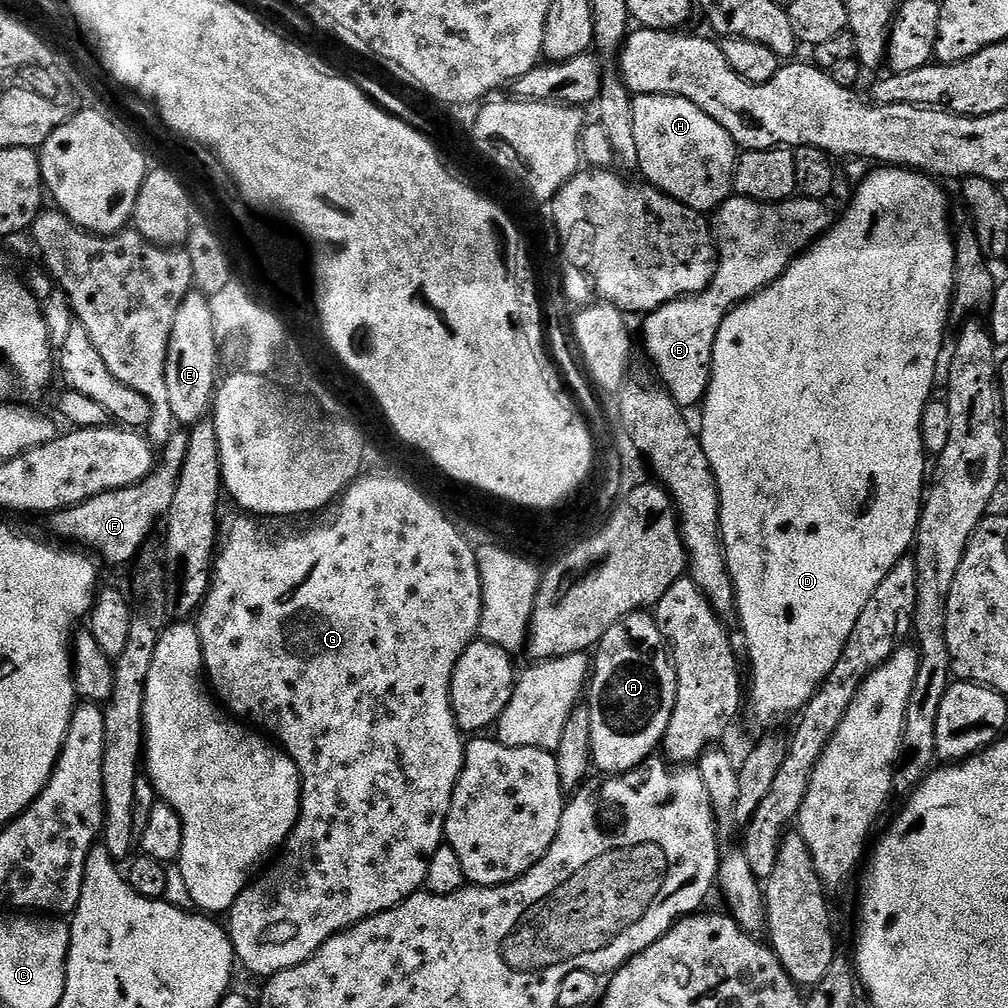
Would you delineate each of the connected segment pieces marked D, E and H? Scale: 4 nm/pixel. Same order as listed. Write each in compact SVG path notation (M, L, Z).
M882 166L876 171L865 175L859 183L860 190L852 200L848 213L837 219L832 227L807 248L802 255L792 262L792 265L779 276L770 286L763 288L758 294L754 294L748 300L743 300L737 308L722 322L718 330L718 338L714 342L714 358L712 359L712 377L708 393L704 396L700 424L698 423L698 435L702 446L706 450L706 458L710 458L710 466L714 470L716 485L720 491L720 537L724 540L724 557L730 570L730 578L734 582L736 591L736 613L740 628L744 631L744 644L748 647L748 664L752 667L752 689L747 689L746 704L752 707L752 716L760 724L776 724L784 720L788 715L799 713L800 709L806 707L810 697L820 688L822 681L828 677L830 670L834 670L834 662L842 658L842 650L858 622L858 614L866 610L866 602L870 602L870 594L878 590L878 582L890 574L890 570L903 556L909 555L910 549L916 542L916 528L920 524L920 514L924 507L926 495L926 477L930 472L930 460L924 451L924 439L922 438L922 414L926 410L928 401L933 399L932 387L936 384L936 371L940 368L940 355L945 355L944 335L948 332L948 315L952 312L954 297L956 295L956 241L953 229L950 227L950 216L948 220L948 196L939 188L933 177L910 168L899 166Z
M199 290L189 292L174 318L174 330L170 330L170 346L166 354L166 390L177 425L199 424L209 415L212 399L216 396L216 379L220 376L220 347L211 299Z
M638 96L633 99L634 110L634 143L638 146L638 172L645 176L651 187L664 192L670 198L682 202L701 214L715 213L716 209L733 195L732 179L736 173L738 145L710 118L702 114L694 102L677 96Z

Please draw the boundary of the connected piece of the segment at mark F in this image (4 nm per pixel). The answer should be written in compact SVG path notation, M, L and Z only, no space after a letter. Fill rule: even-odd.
M176 431L174 438L170 438L170 442L166 442L159 453L158 465L145 480L139 480L134 486L103 492L86 502L51 513L53 534L64 540L81 540L89 544L96 548L95 555L108 564L130 563L139 554L140 547L147 542L148 535L155 530L156 523L159 520L161 523L167 517L170 502L174 502L174 490L186 462L186 450L190 450L188 435L187 431Z

